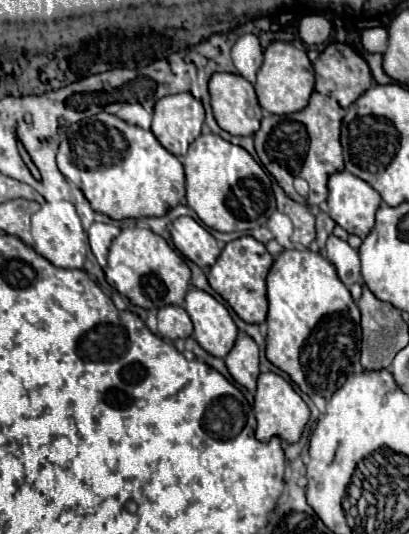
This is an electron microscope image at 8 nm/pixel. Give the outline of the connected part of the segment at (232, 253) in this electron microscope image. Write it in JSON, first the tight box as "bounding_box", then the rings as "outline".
{"bounding_box":[209,236,275,324],"outline":[[[241,236],[229,244],[225,244],[221,256],[211,266],[209,284],[211,288],[235,310],[235,314],[249,324],[261,324],[267,318],[267,274],[273,266],[275,258],[267,252],[265,244],[255,240],[253,236]]]}

